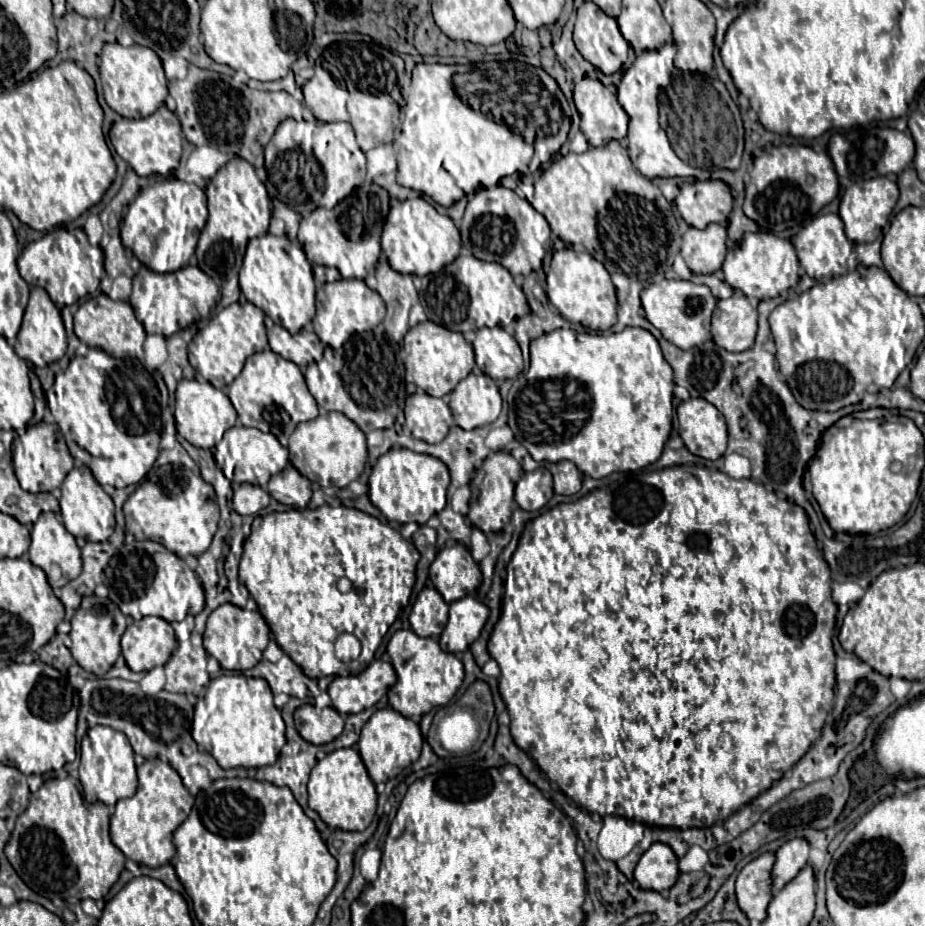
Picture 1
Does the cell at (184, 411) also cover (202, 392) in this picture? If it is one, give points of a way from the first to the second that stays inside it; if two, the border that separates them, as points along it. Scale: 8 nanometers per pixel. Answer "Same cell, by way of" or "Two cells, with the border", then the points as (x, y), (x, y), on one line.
Same cell, by way of (190, 419)

